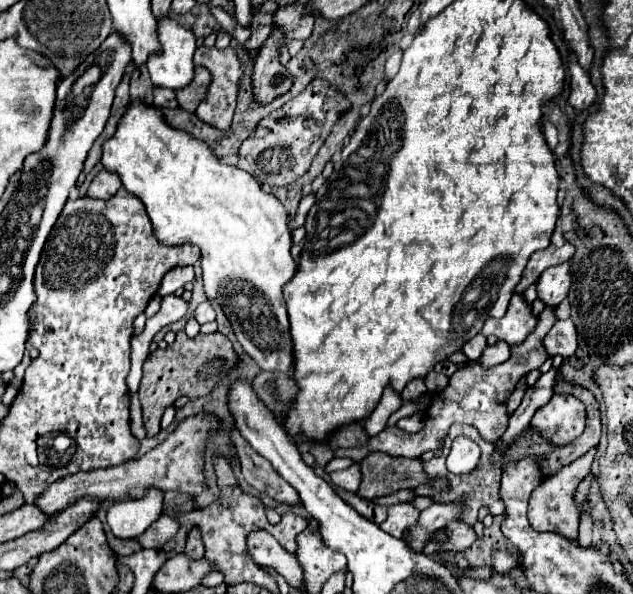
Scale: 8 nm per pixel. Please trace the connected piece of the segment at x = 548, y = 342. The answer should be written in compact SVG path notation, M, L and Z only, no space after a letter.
M571 319L567 321L557 321L551 331L543 339L543 347L547 351L547 357L561 355L563 359L569 359L575 349L577 349L577 335L575 335L575 325Z

